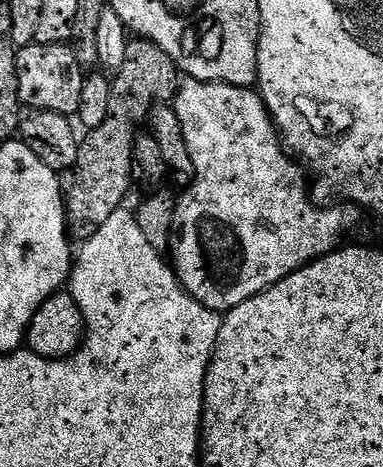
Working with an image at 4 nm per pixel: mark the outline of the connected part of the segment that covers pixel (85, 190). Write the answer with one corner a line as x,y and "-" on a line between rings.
132,37
126,43
125,61
110,79
110,111
102,125
91,128
79,140
76,165
71,172
72,188
66,191
68,230
76,241
88,239
110,218
110,213
125,206
124,198
134,187
132,178
132,146
136,143
138,128
132,123
143,124
154,101
168,101
177,94
178,72
174,61
158,49
151,39

